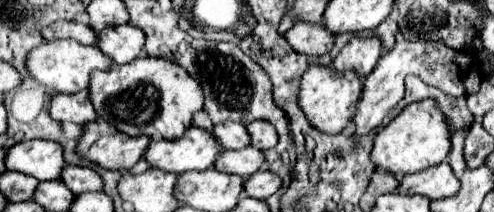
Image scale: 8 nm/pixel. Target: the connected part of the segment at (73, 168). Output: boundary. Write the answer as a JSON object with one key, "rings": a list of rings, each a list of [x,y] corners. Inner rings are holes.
{"rings":[[[68,165],[64,167],[64,173],[60,177],[76,195],[88,193],[88,191],[102,191],[104,189],[104,179],[90,167],[78,167],[78,165]]]}

